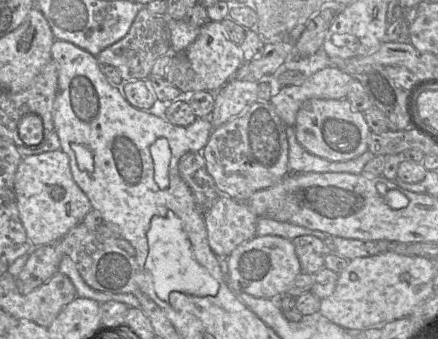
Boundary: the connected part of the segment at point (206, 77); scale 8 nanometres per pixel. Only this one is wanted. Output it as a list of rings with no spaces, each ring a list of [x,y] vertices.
[[[207,21],[200,27],[196,39],[182,52],[172,54],[165,79],[180,90],[182,96],[197,91],[217,92],[244,63],[239,45],[232,42],[220,22]]]

